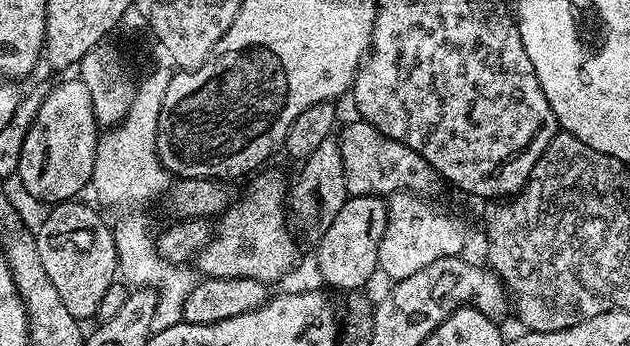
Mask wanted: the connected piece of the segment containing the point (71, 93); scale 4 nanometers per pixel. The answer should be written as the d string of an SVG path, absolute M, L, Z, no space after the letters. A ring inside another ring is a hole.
M79 80L61 82L54 90L46 93L43 104L27 132L27 140L23 140L23 156L19 156L19 168L16 177L21 178L21 186L33 198L41 202L56 204L76 199L81 189L88 187L93 181L93 165L97 151L99 125L92 110L90 93Z

